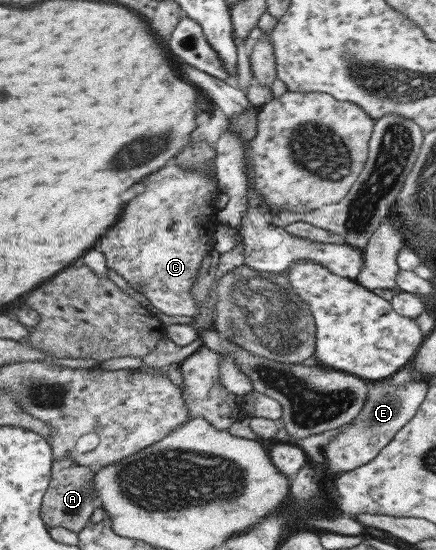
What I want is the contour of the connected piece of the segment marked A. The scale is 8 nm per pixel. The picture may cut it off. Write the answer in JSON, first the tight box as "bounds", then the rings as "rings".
{"bounds":[39,459,97,533],"rings":[[[71,459],[52,461],[50,482],[41,500],[39,515],[46,528],[63,527],[73,533],[83,530],[89,516],[97,506],[95,487],[93,487],[95,469],[88,465],[75,464]]]}

